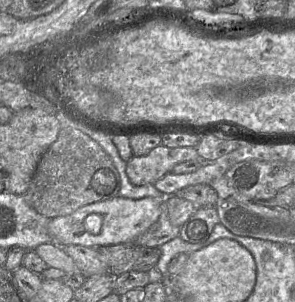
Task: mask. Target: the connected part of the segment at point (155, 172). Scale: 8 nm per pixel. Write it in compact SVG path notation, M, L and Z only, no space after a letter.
M160 144L145 156L133 156L127 162L126 173L136 186L154 185L171 173L175 165L198 158L195 147L169 148Z

